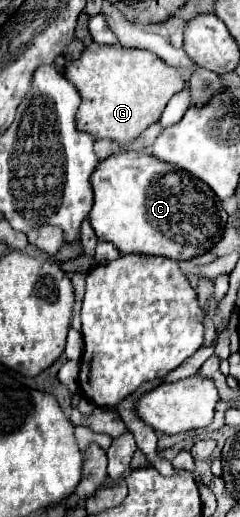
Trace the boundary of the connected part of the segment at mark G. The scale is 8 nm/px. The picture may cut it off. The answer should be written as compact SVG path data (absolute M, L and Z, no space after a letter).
M96 43L88 45L78 61L66 65L66 79L78 89L82 97L82 105L76 115L78 131L86 131L94 139L110 139L118 145L130 145L132 141L136 141L146 127L150 127L160 119L170 97L174 97L186 87L180 69L164 63L150 51L128 51L122 49L120 45L96 45Z

